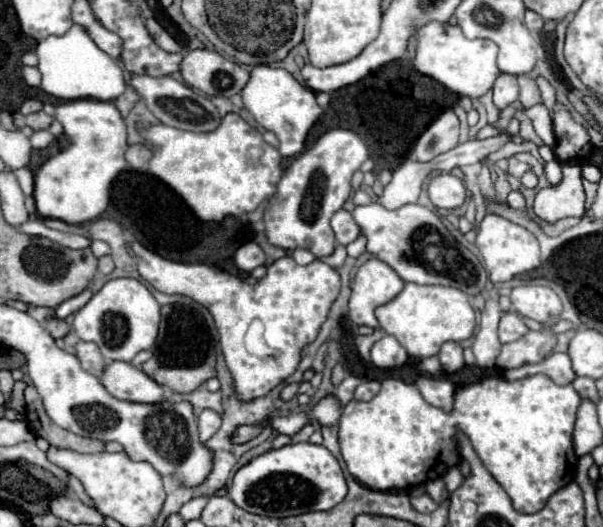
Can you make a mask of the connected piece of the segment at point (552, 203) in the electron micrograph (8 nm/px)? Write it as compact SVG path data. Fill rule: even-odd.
M565 162L563 182L541 190L535 196L533 210L547 222L561 220L565 216L581 218L585 214L585 192L581 186L581 166L577 162Z

